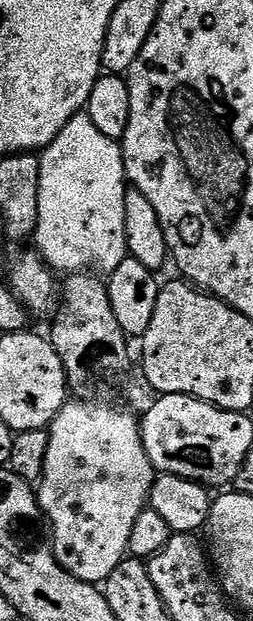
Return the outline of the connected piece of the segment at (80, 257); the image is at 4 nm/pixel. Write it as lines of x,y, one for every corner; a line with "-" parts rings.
87,112
75,114
66,124
66,128
62,128
62,132
58,132
58,136
54,136
54,140
48,146
44,147
39,155
40,175
38,176
38,224
36,225
36,233
34,235
35,249
38,251
44,262
51,266
53,271
67,272
68,274
79,274
81,272
99,272
101,275
107,276
112,273
114,268
118,268
118,264
122,264
122,260
128,257
128,245
126,244
126,196
130,189
129,183
126,181
124,173
124,151
121,143
109,136
104,136
101,129
94,124

